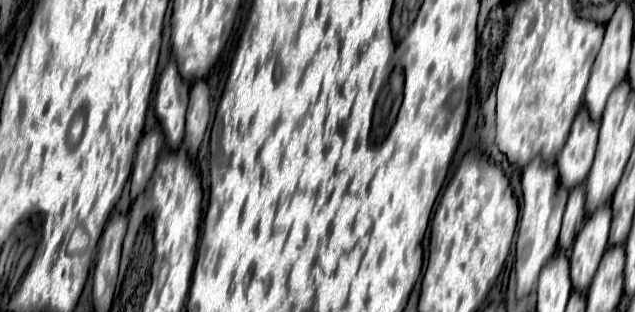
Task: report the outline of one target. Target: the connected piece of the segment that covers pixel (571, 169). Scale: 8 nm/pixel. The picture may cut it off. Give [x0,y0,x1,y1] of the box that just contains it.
[556,104,600,190]

